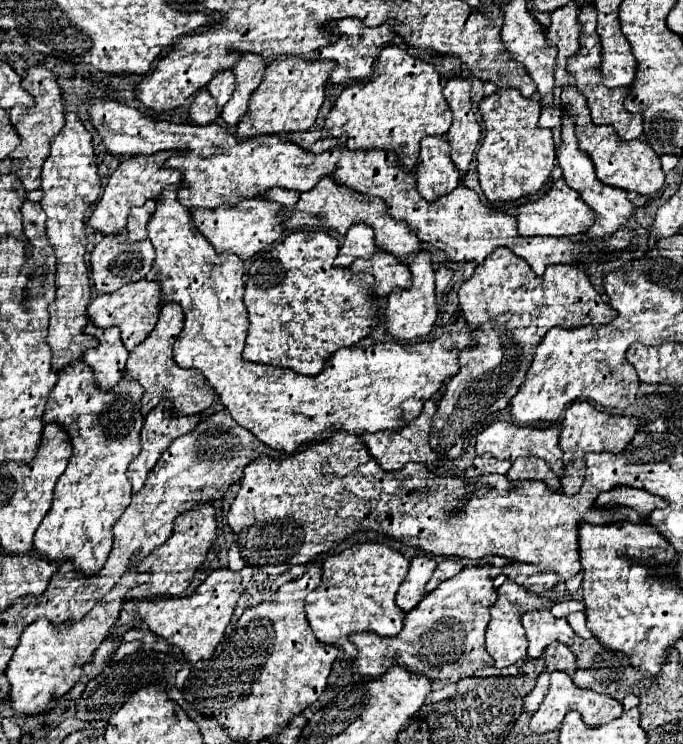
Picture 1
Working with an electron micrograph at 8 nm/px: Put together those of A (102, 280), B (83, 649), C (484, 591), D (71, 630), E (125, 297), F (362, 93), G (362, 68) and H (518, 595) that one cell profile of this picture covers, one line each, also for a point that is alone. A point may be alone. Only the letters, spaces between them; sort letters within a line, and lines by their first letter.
A
B D
C
E
F
G
H

